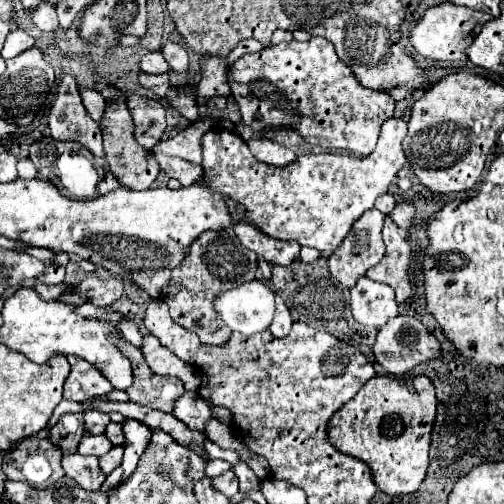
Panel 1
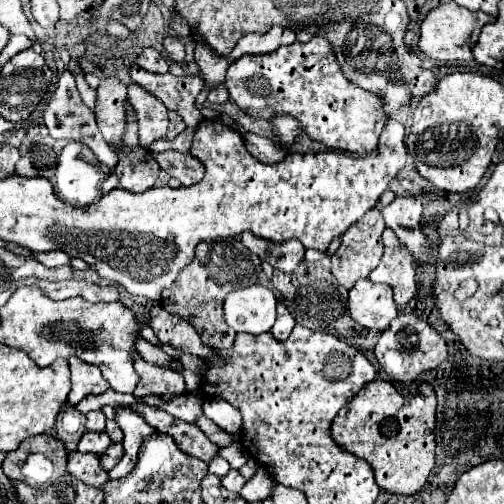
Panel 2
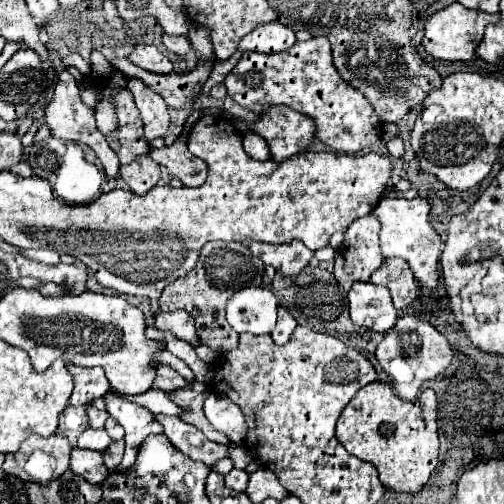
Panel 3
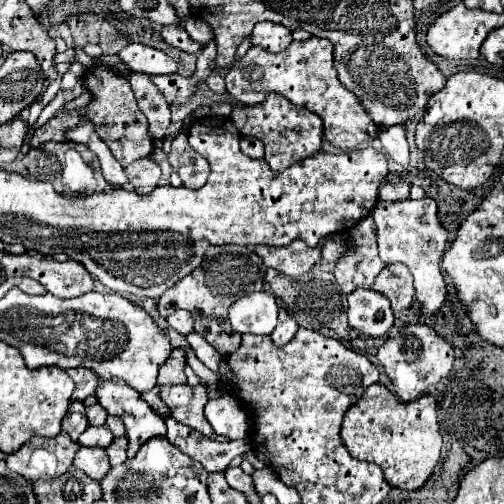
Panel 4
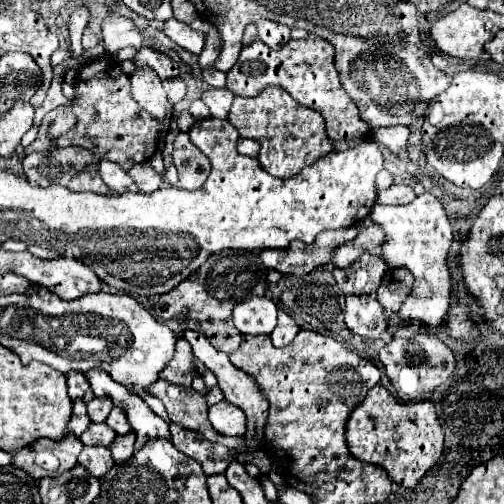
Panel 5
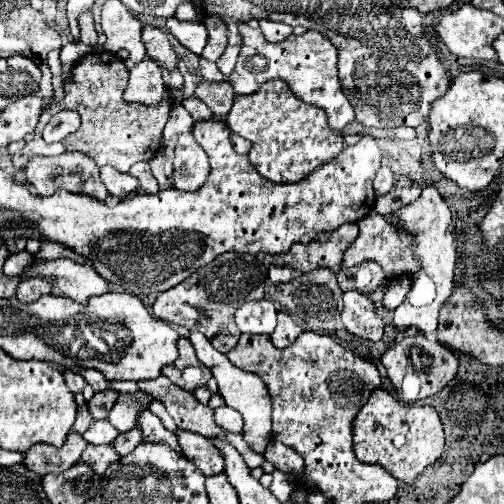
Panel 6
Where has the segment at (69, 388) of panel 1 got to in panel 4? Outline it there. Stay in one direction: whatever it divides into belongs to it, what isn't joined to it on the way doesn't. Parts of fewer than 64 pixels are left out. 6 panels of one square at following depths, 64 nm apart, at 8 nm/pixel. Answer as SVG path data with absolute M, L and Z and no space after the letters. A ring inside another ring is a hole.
M74 368L68 370L68 376L74 380L74 392L72 392L72 400L80 400L84 402L86 396L96 392L96 372L88 370L88 368Z

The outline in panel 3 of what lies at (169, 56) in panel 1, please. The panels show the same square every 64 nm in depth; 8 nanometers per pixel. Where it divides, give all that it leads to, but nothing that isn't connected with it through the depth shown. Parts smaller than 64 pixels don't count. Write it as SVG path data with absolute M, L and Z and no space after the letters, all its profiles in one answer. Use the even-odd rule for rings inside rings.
M164 34L162 36L162 42L168 50L176 52L176 54L188 54L192 50L192 44L186 36L170 36L170 34Z

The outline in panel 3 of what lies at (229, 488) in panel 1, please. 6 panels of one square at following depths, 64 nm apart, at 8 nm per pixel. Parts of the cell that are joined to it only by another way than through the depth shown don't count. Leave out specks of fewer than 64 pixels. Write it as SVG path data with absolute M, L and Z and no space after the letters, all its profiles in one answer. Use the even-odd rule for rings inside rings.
M230 470L226 476L226 486L232 490L246 490L248 486L248 474L244 470Z

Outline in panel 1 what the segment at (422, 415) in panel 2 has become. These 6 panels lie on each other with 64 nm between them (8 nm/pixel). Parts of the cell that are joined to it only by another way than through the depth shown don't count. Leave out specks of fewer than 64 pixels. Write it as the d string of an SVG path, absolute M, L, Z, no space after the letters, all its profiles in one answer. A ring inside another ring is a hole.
M374 376L360 392L344 404L330 420L328 438L334 448L366 462L372 470L378 490L400 496L420 488L430 466L430 434L436 416L434 386L426 376L416 376L418 390L400 382L394 376Z

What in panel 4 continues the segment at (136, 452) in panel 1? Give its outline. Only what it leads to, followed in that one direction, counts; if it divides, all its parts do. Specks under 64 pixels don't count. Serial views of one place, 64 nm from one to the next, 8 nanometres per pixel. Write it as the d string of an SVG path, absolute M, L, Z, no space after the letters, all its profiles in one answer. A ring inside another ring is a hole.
M98 378L96 386L98 402L110 412L124 420L128 430L128 458L136 456L138 448L152 436L166 436L166 424L160 414L156 414L148 402L132 388L120 380Z

